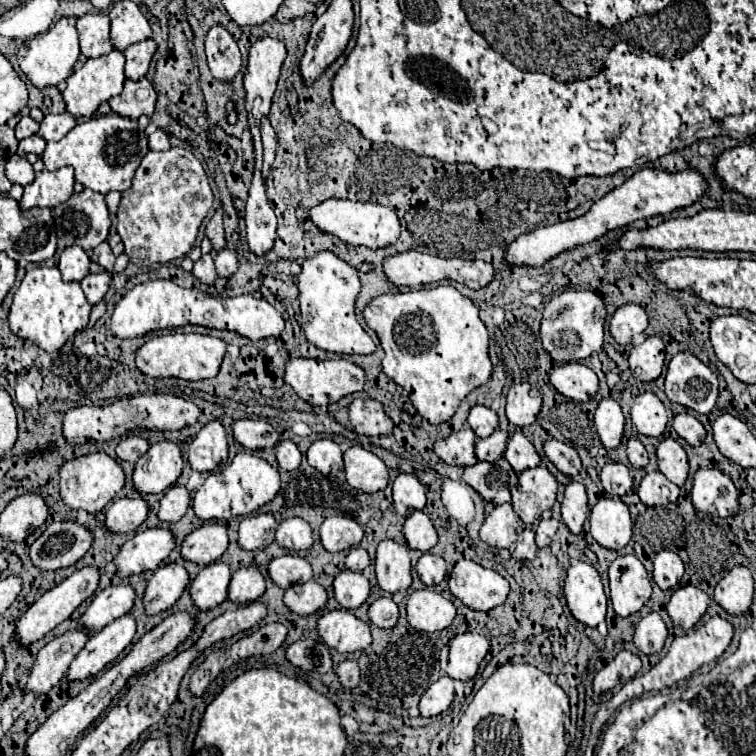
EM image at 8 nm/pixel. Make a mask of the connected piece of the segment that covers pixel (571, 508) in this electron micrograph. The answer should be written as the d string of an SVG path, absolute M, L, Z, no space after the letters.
M570 482L564 490L562 500L562 522L572 534L580 534L584 520L588 516L588 498L580 482Z

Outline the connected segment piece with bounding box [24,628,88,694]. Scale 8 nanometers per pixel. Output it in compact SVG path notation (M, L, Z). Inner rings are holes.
M70 630L54 640L50 640L36 656L34 666L30 668L30 678L24 688L26 694L44 694L54 688L68 670L68 664L76 658L80 648L88 642L84 632Z

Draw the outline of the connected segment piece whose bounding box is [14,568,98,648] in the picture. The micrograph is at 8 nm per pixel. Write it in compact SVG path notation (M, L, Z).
M82 568L76 570L72 576L68 576L62 584L54 586L52 590L44 592L16 622L16 638L20 646L30 646L34 642L38 642L40 638L44 638L52 628L56 628L60 622L64 622L78 606L80 602L84 602L94 590L98 588L98 570L96 568Z

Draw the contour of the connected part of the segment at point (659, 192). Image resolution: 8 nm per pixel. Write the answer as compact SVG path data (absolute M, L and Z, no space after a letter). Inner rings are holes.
M642 168L636 174L632 174L624 184L616 186L606 196L596 200L584 216L574 218L574 220L564 220L564 222L558 222L552 226L542 226L542 228L536 228L532 232L518 236L512 244L506 246L504 262L506 262L506 266L540 268L550 258L554 258L566 250L572 250L576 246L590 244L612 230L620 230L628 224L632 224L634 220L650 218L656 214L670 214L672 210L690 206L704 192L706 192L706 182L696 170L682 170L676 174L668 174L668 172L654 170L654 168Z

